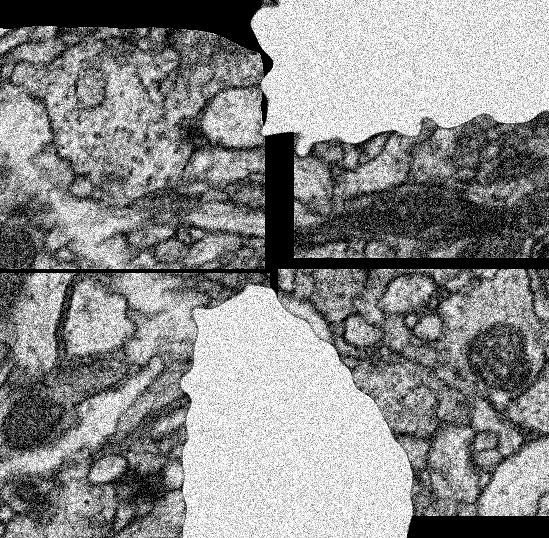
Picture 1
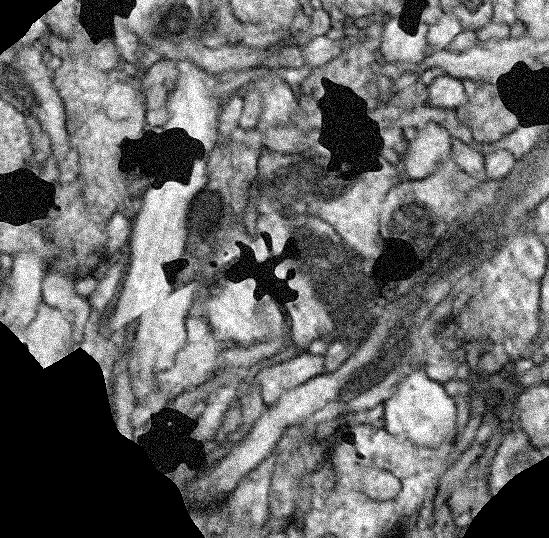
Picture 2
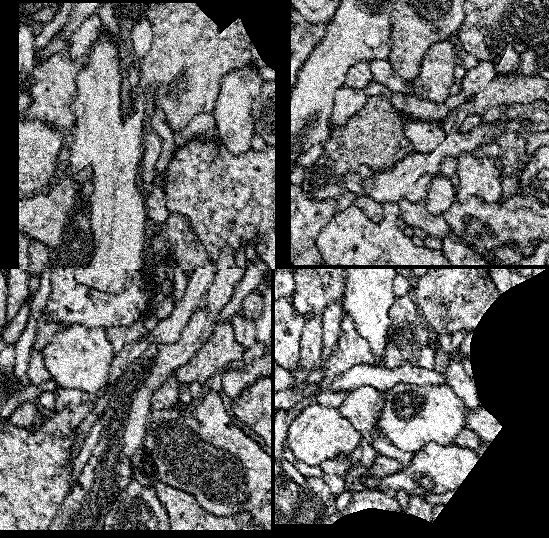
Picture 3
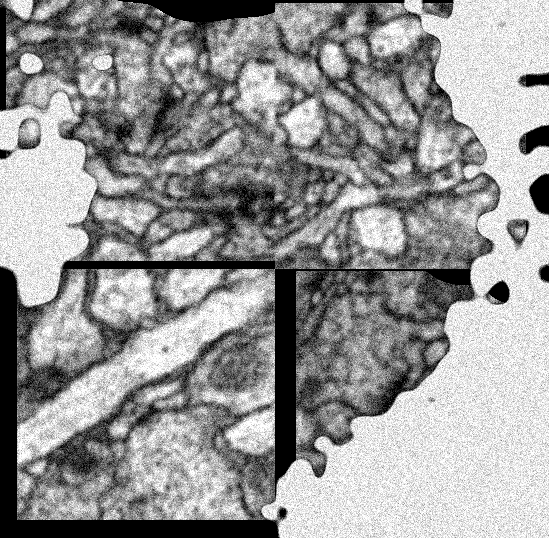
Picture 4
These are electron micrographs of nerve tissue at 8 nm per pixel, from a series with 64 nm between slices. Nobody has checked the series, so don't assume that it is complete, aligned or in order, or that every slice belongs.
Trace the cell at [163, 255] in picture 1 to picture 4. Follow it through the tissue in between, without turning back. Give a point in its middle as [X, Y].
[177, 220]

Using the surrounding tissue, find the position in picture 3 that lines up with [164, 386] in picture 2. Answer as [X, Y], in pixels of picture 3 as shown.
[79, 55]

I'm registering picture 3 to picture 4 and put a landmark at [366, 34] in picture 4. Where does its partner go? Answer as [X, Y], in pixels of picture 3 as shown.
[420, 96]

